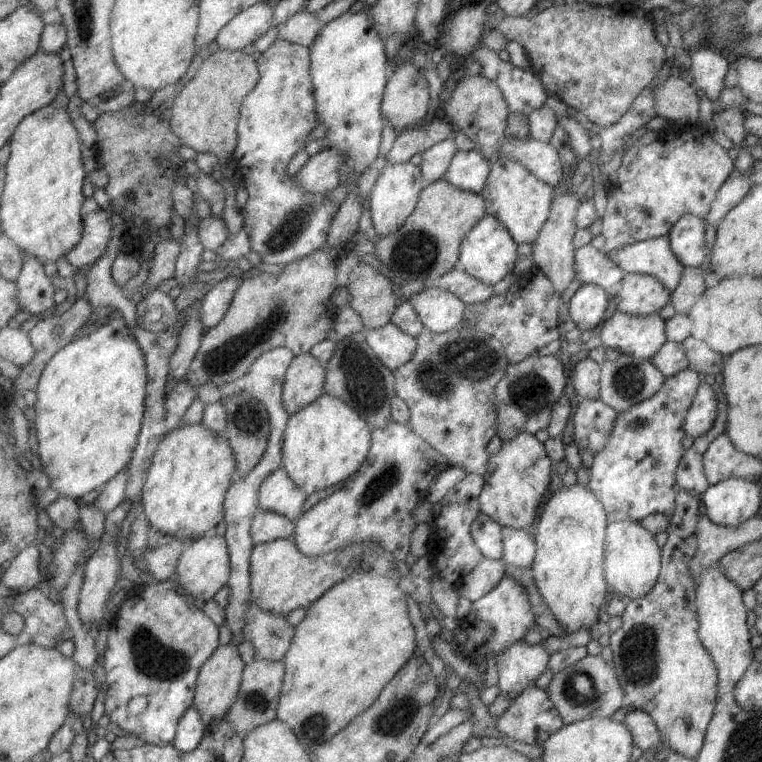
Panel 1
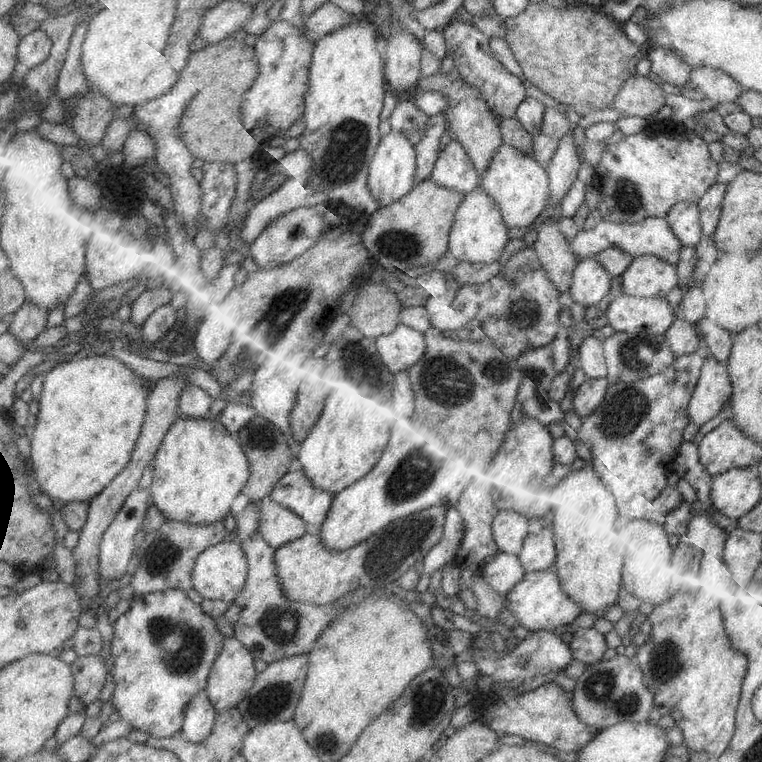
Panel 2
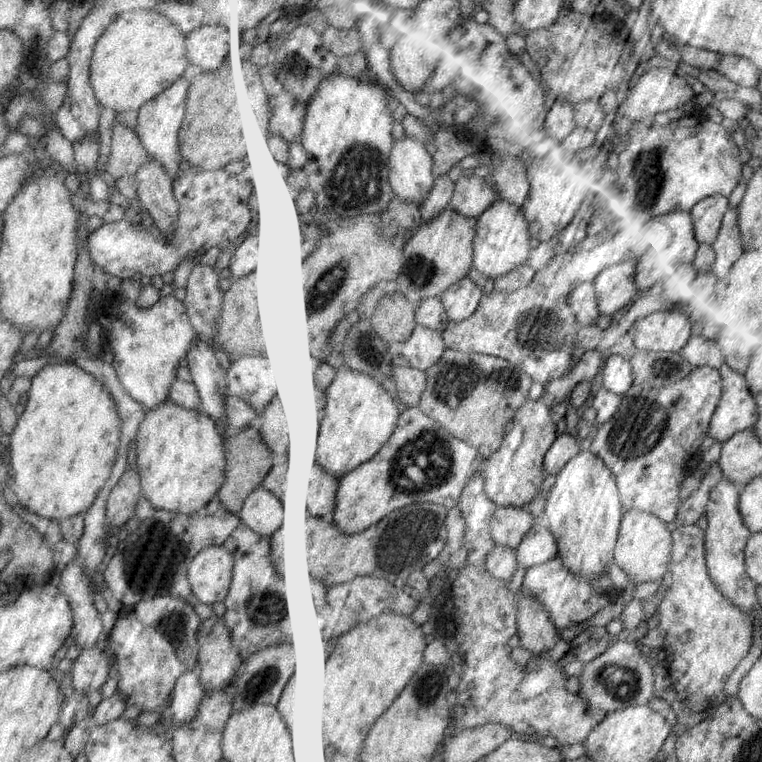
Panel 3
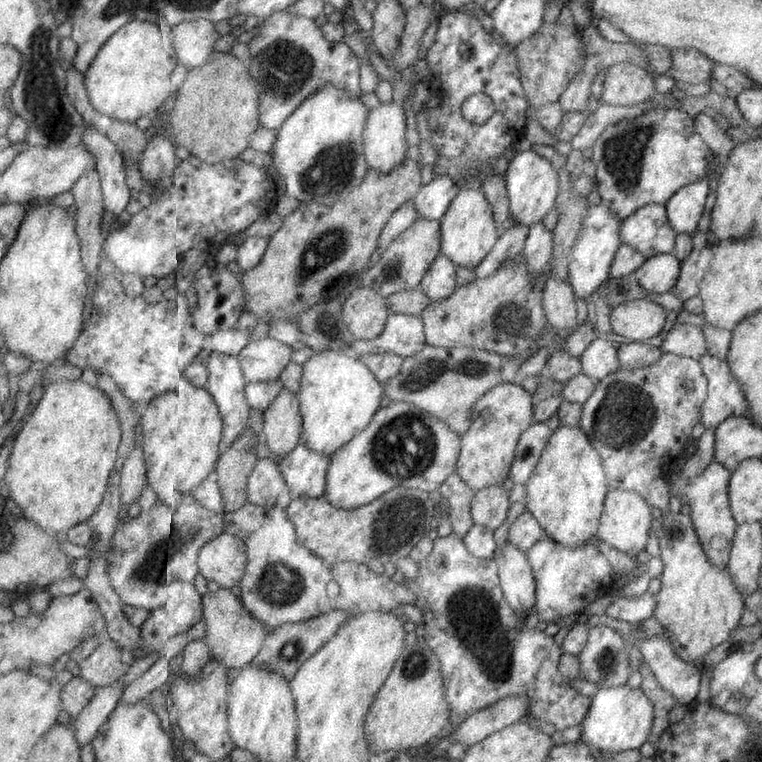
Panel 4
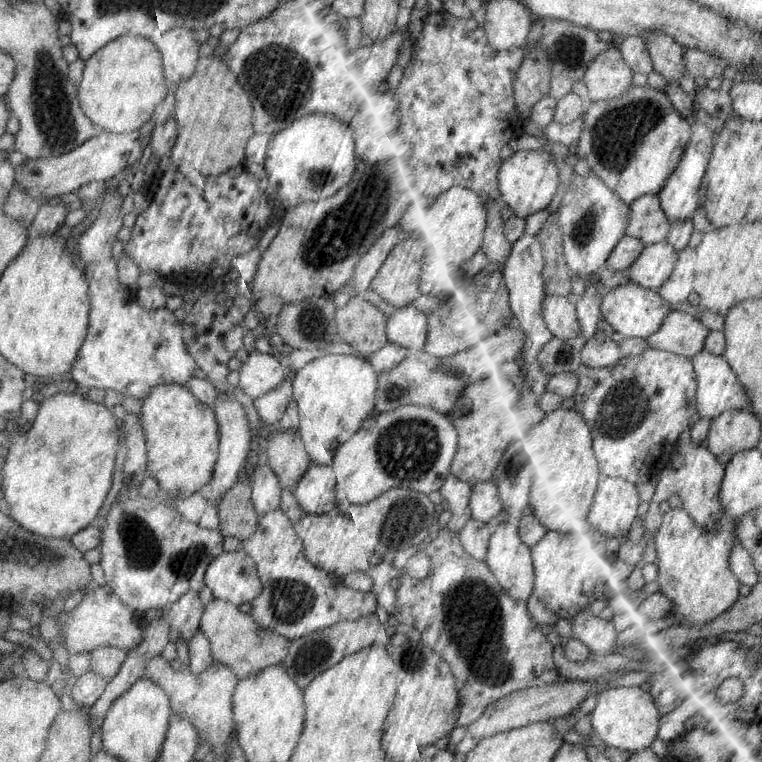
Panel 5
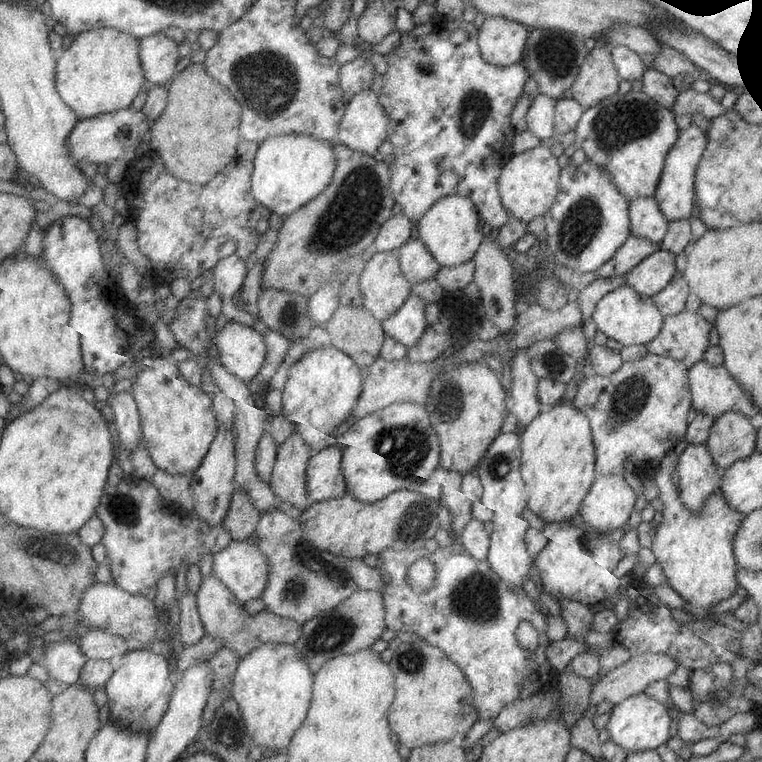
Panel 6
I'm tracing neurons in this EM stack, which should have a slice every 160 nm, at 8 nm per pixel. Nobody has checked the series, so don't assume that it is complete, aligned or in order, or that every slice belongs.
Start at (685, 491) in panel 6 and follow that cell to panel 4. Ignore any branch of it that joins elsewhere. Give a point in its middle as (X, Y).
(710, 514)

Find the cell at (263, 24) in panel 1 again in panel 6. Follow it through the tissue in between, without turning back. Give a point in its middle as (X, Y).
(161, 56)

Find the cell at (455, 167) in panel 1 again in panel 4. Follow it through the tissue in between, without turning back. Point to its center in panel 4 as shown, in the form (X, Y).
(434, 199)

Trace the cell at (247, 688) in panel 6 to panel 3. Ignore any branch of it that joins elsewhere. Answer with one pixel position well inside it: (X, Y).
(258, 742)

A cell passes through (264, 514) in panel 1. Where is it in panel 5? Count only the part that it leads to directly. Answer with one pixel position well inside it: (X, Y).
(267, 492)

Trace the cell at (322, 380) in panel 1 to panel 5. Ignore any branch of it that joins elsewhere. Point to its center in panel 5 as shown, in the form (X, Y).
(287, 454)

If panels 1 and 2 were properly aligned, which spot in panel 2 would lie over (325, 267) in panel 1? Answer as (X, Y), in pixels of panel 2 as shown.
(329, 268)

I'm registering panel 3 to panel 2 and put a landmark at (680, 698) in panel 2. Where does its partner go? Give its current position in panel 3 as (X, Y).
(674, 686)

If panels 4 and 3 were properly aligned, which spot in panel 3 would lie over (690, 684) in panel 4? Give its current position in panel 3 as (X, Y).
(708, 695)

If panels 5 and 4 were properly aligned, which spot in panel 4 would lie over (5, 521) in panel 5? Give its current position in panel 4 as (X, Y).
(0, 518)

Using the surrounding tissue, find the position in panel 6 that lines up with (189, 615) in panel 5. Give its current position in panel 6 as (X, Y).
(190, 606)

